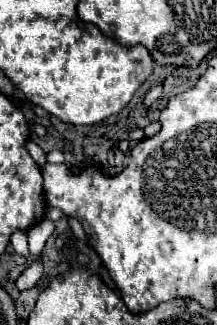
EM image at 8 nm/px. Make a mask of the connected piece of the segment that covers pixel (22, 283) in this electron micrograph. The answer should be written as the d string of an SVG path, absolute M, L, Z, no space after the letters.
M38 257L18 279L16 279L16 287L18 287L18 291L24 291L24 289L32 289L36 283L38 283L38 279L42 277L42 259Z

